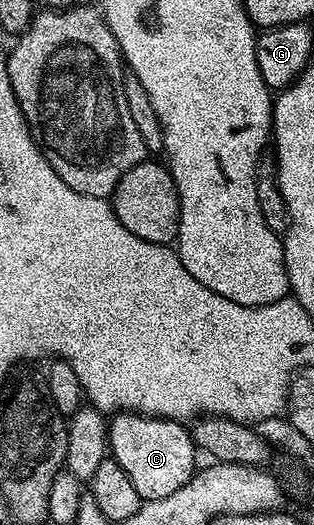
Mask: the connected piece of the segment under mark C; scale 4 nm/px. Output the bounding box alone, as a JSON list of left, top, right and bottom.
[108,412,198,502]

